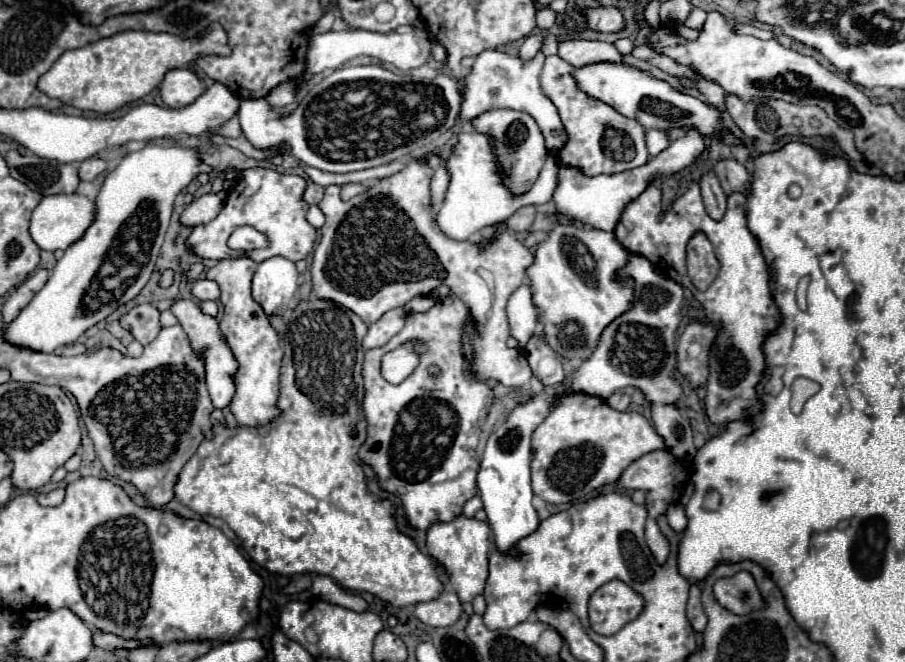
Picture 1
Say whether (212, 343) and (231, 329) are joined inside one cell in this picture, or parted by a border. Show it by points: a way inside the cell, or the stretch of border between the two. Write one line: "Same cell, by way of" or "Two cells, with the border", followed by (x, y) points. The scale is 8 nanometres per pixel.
Two cells, with the border (221, 333), (223, 340), (232, 350), (233, 356), (237, 361), (237, 371), (236, 374), (233, 374), (235, 393), (229, 402), (229, 406)

